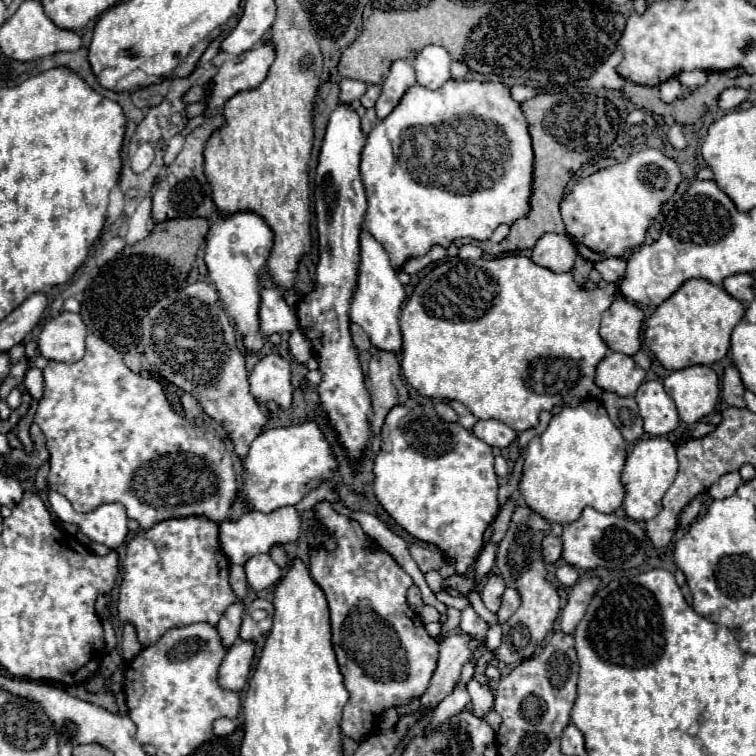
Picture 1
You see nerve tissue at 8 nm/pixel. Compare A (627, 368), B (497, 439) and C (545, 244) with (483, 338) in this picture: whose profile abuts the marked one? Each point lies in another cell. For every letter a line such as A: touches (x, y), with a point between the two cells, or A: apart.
A: touches (595, 372)
B: touches (502, 422)
C: touches (545, 266)

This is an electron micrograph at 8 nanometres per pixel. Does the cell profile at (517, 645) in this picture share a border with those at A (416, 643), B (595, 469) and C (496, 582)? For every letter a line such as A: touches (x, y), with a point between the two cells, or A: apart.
A: apart
B: touches (535, 512)
C: touches (501, 577)

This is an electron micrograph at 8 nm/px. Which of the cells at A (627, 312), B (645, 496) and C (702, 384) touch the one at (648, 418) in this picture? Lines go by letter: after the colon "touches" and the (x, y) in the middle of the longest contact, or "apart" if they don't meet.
A: apart
B: touches (656, 435)
C: touches (673, 401)

